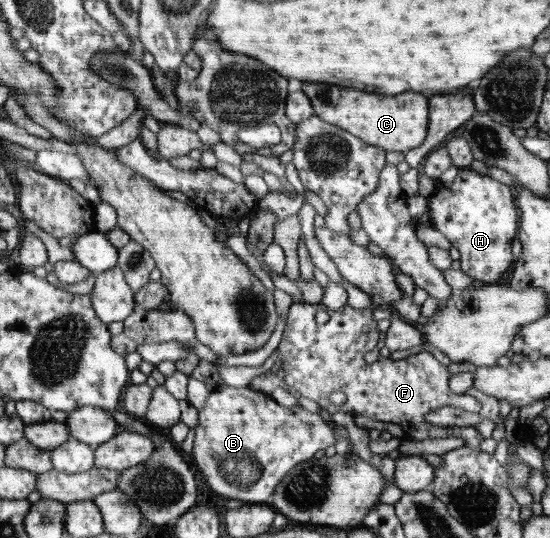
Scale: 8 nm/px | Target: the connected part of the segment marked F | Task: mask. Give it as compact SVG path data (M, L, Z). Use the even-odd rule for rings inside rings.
M293 303L283 339L275 350L281 354L284 363L284 384L327 409L330 415L335 412L353 413L375 421L394 423L403 428L408 439L423 441L456 437L461 445L479 446L484 438L475 426L441 427L427 423L425 415L441 407L458 407L469 412L480 412L482 408L473 397L465 393L456 395L449 390L452 374L431 353L424 352L398 361L382 357L375 363L365 361L365 354L379 345L380 330L372 313L373 307L357 310L347 304L341 309L327 309L321 303ZM320 309L329 315L325 325L319 325L315 320ZM332 393L344 393L347 401L341 405L331 403L329 397Z

